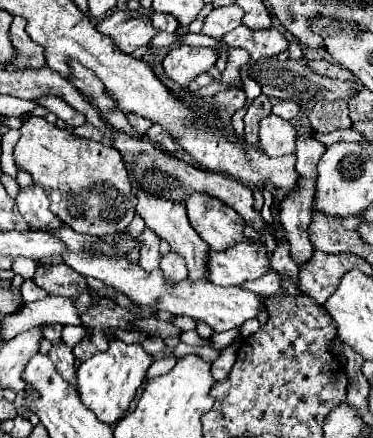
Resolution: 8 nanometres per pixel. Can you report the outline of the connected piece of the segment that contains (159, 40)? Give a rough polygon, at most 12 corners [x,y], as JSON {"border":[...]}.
{"border":[[161,31],[151,44],[155,48],[170,47],[179,39],[178,33]]}

